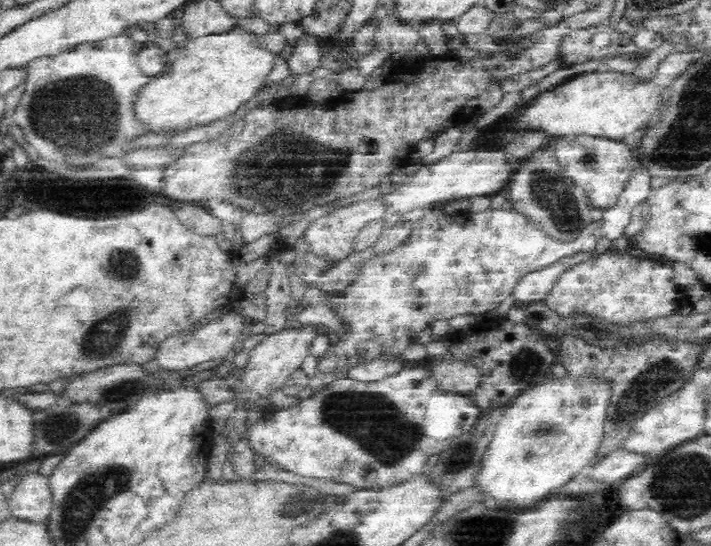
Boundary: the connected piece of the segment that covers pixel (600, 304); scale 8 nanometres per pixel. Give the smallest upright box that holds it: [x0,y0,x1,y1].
[545,249,692,321]

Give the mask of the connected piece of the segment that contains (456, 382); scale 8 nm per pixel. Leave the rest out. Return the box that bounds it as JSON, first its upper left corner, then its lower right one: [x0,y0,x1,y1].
[430,357,480,396]

